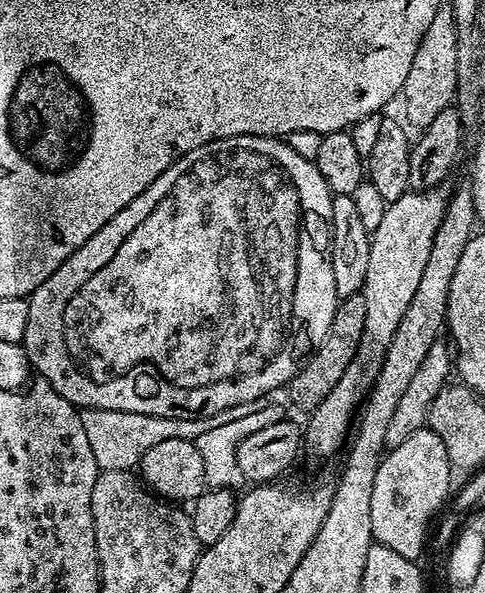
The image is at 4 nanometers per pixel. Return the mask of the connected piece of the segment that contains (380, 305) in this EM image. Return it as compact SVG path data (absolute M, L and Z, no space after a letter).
M441 188L414 190L399 196L399 200L386 205L379 228L371 231L371 256L367 260L367 280L363 291L367 300L367 324L363 324L363 340L357 349L355 361L347 372L343 372L339 384L331 388L327 400L323 400L319 408L311 411L309 423L303 426L304 449L309 449L317 458L331 457L341 445L346 445L350 437L355 415L373 385L373 378L387 352L387 344L391 344L391 336L395 336L395 328L399 328L399 320L403 320L403 312L407 312L407 304L411 304L415 287L423 277L423 268L431 252L431 240L435 232L439 232L439 220L443 220L447 201L446 191L443 191Z

